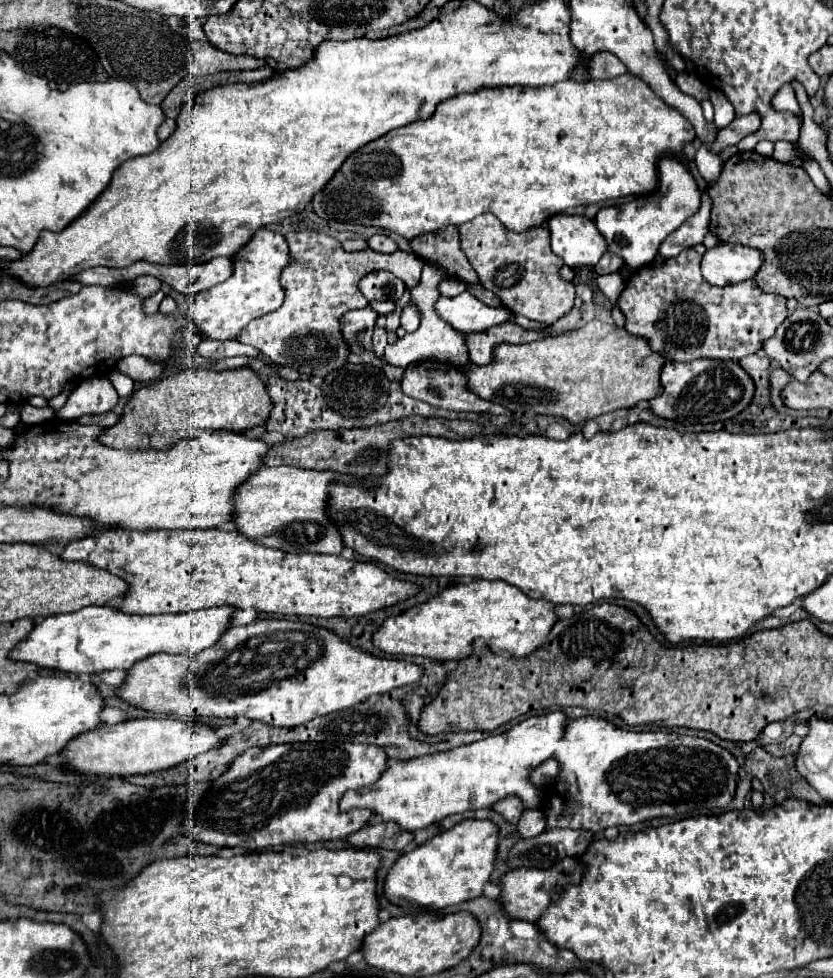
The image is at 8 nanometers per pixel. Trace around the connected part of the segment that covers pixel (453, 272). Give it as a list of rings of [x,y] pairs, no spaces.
[[[447,226],[437,234],[425,234],[413,240],[413,252],[427,262],[439,264],[451,278],[459,278],[465,284],[477,284],[477,274],[459,248],[459,232],[455,226]]]

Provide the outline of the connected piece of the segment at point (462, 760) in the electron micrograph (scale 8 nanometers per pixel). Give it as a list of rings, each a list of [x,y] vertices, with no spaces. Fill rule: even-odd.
[[[563,712],[531,716],[509,730],[479,742],[427,754],[415,760],[389,762],[375,784],[359,790],[347,790],[339,802],[339,810],[367,808],[383,822],[395,822],[403,830],[413,832],[441,822],[451,814],[489,808],[507,796],[519,796],[525,808],[537,808],[539,798],[537,790],[529,782],[529,774],[535,766],[553,756],[565,724],[567,716]]]

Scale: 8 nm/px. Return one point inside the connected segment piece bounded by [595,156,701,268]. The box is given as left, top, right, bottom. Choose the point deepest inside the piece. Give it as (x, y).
(634, 230)

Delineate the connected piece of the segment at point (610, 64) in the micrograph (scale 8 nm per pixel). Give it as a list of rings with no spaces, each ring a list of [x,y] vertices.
[[[597,52],[591,60],[589,60],[589,74],[591,78],[597,80],[607,80],[607,78],[615,78],[625,74],[627,68],[623,66],[623,62],[617,60],[615,54],[611,52]]]

